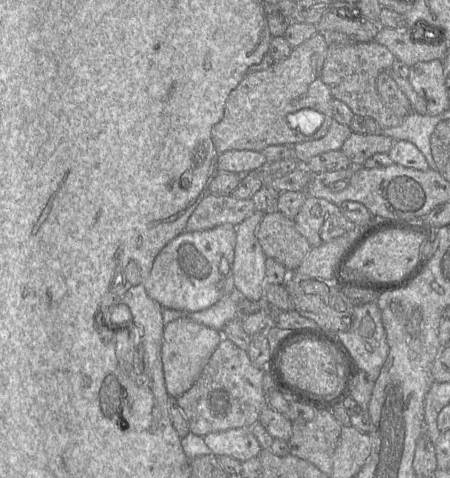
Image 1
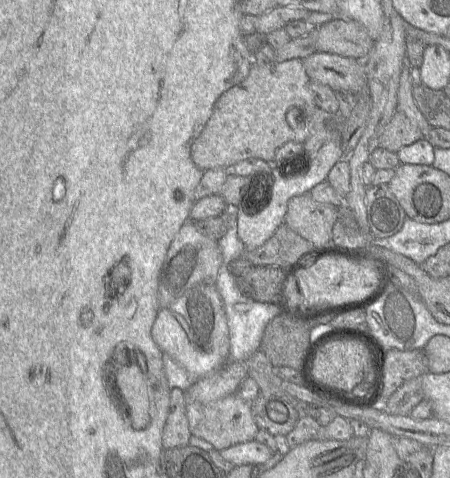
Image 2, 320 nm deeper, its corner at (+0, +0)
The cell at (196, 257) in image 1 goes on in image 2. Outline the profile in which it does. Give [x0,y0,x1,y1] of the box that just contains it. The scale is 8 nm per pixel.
[151,284,230,379]

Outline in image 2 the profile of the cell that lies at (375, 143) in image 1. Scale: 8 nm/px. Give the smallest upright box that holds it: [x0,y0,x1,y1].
[379,111,422,153]

